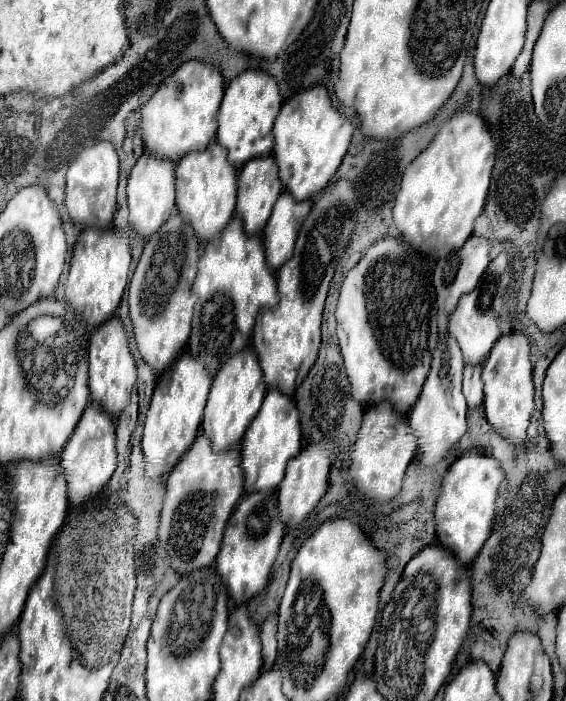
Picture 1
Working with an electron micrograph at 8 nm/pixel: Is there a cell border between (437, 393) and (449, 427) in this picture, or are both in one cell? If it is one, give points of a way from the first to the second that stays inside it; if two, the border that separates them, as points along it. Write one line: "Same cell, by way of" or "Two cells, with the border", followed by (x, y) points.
Same cell, by way of (437, 412)

